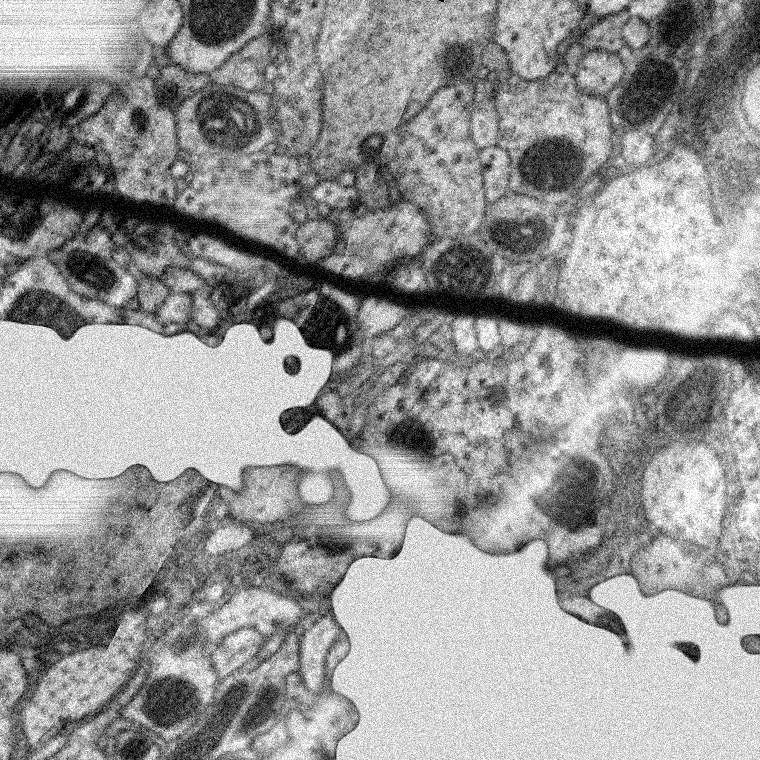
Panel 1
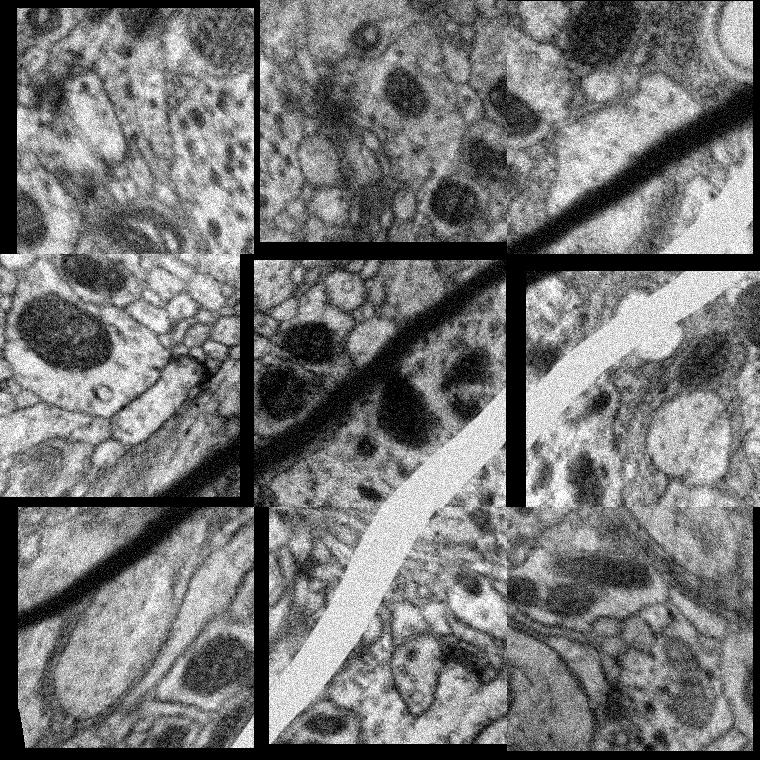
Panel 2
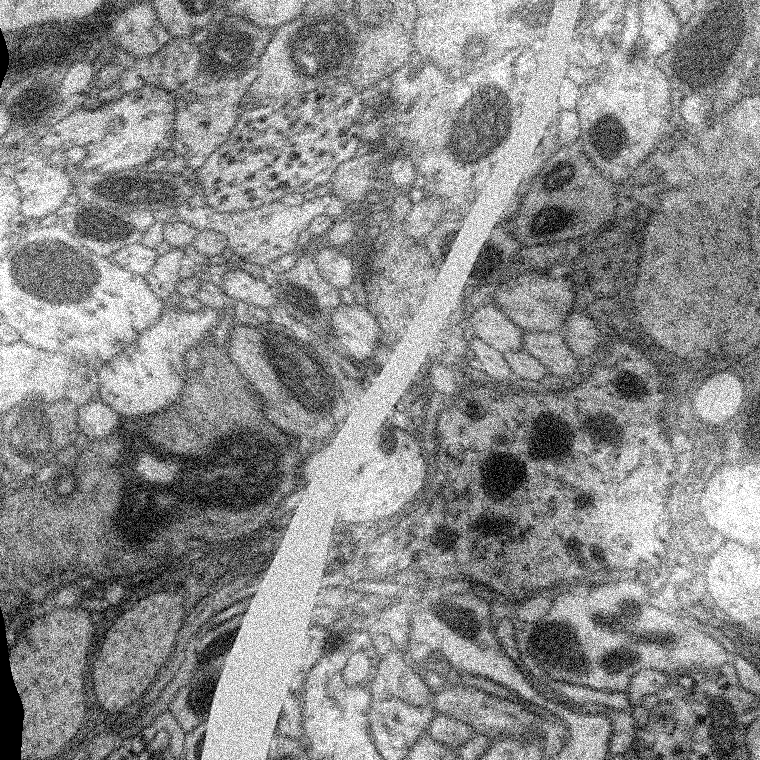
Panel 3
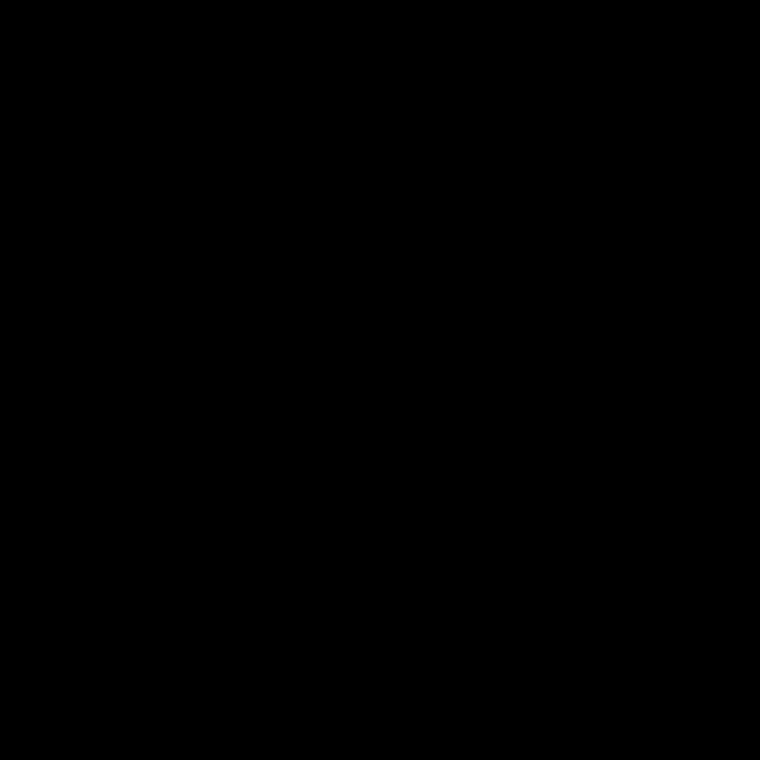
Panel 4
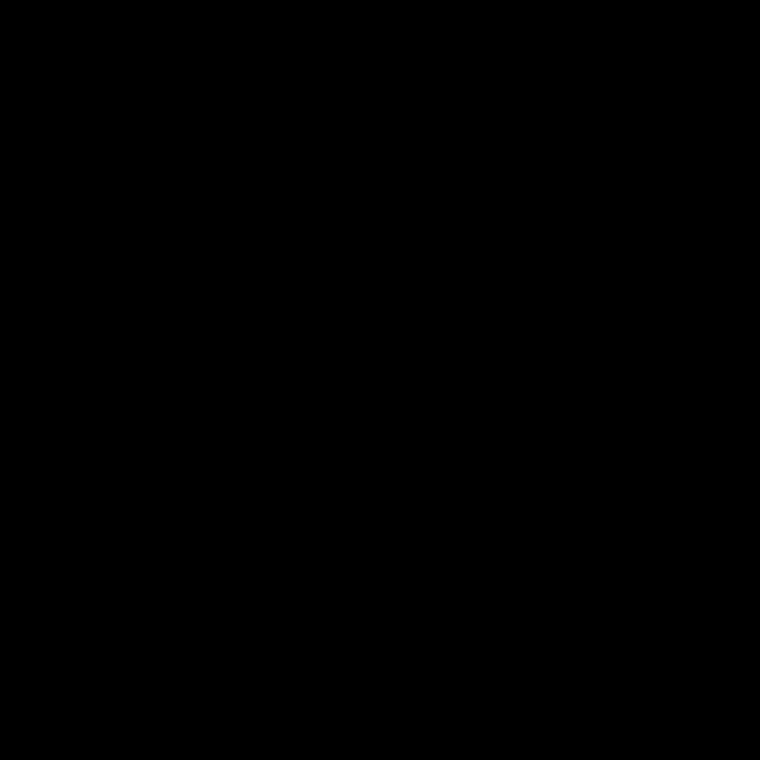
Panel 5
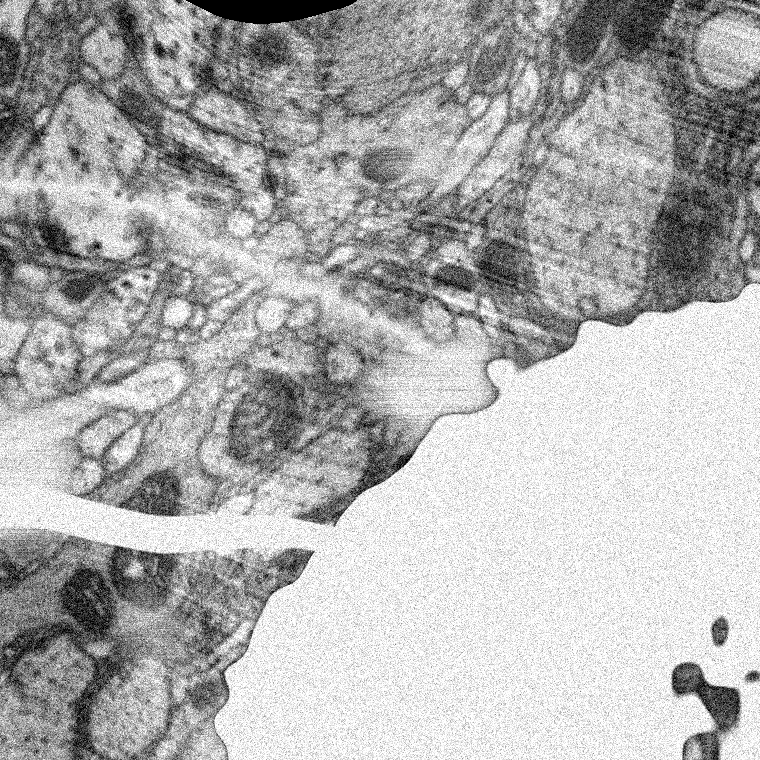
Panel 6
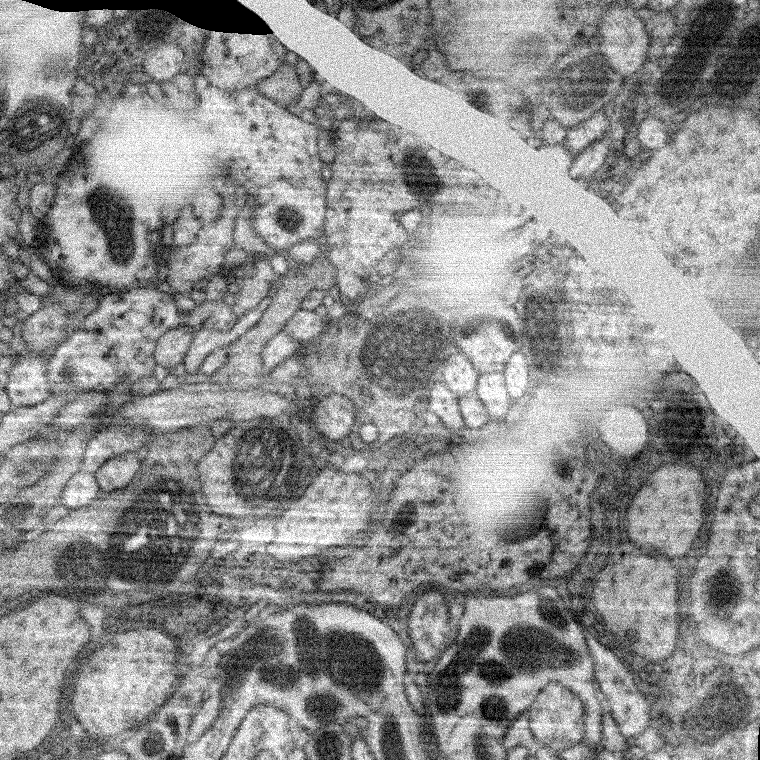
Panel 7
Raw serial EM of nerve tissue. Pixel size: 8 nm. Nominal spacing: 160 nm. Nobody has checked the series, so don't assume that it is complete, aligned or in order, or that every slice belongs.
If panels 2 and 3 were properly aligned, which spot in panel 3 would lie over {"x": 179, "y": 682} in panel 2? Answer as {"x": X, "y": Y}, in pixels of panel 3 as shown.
{"x": 168, "y": 694}

